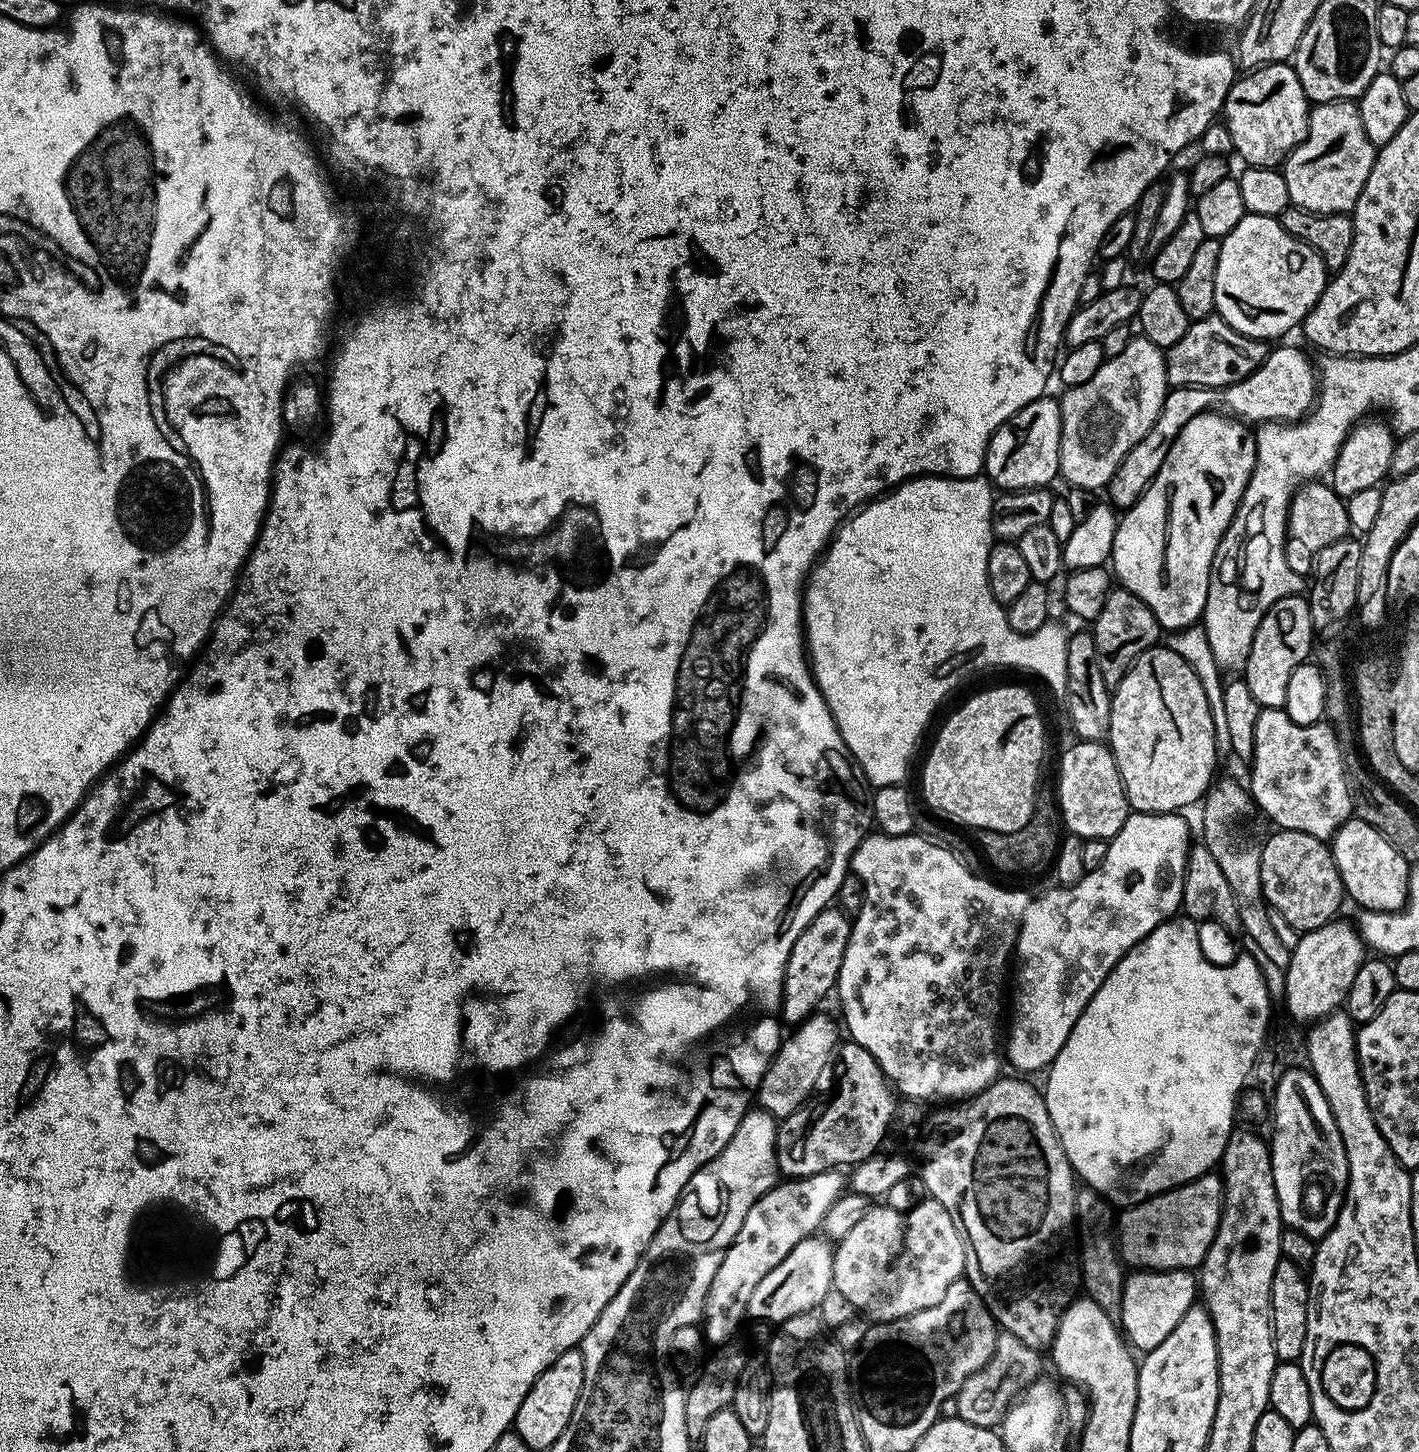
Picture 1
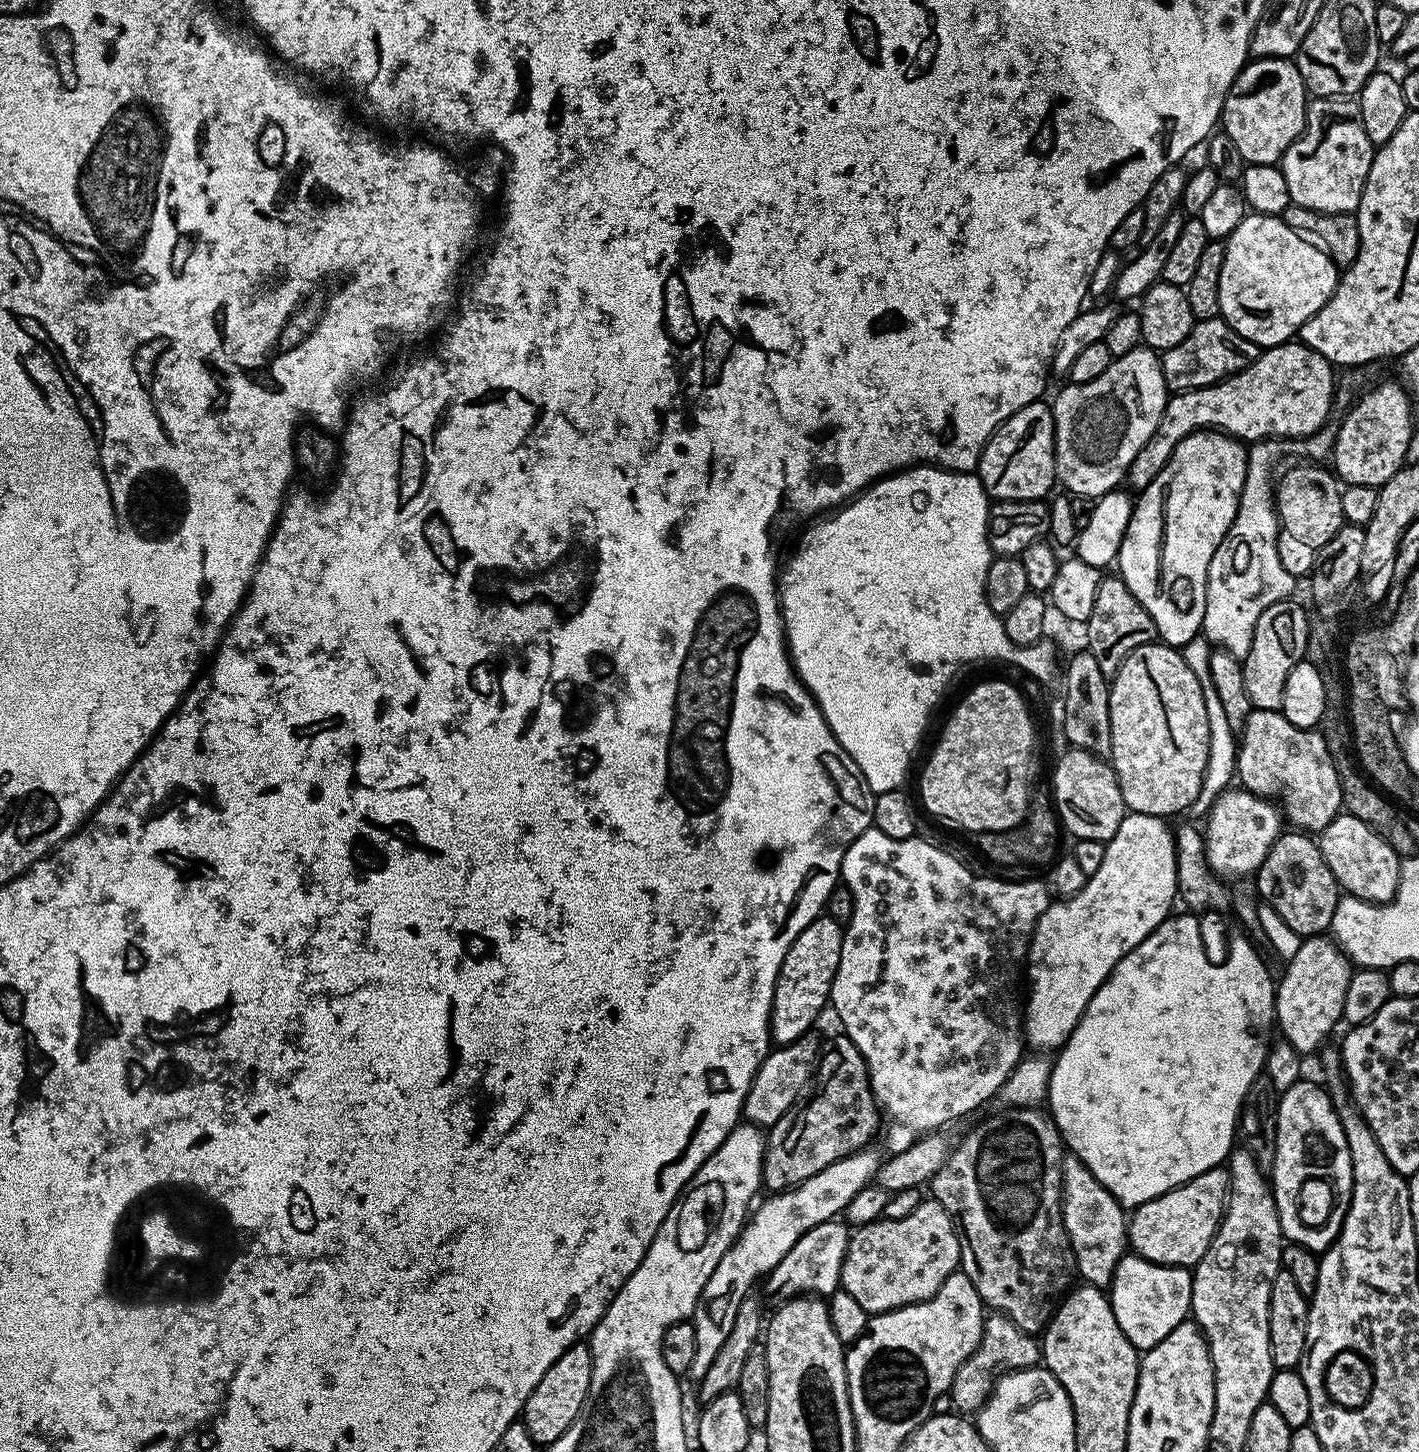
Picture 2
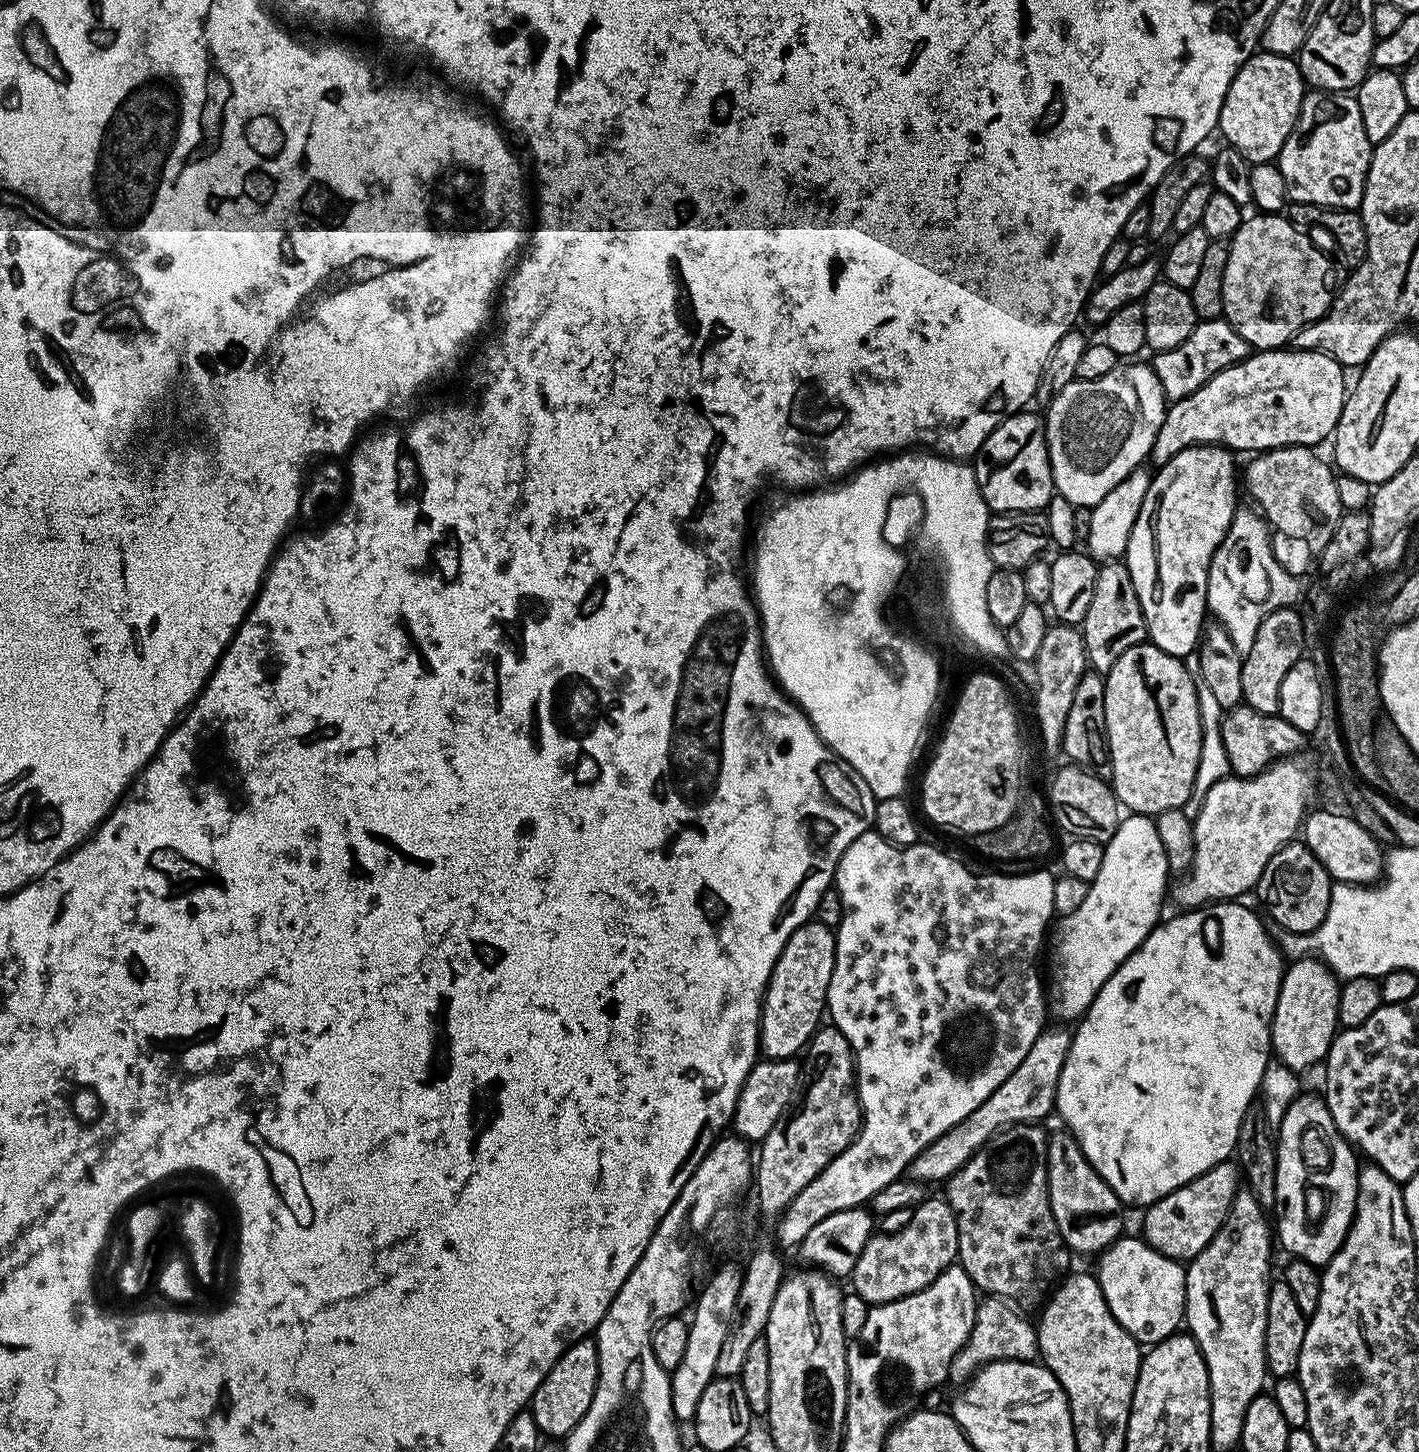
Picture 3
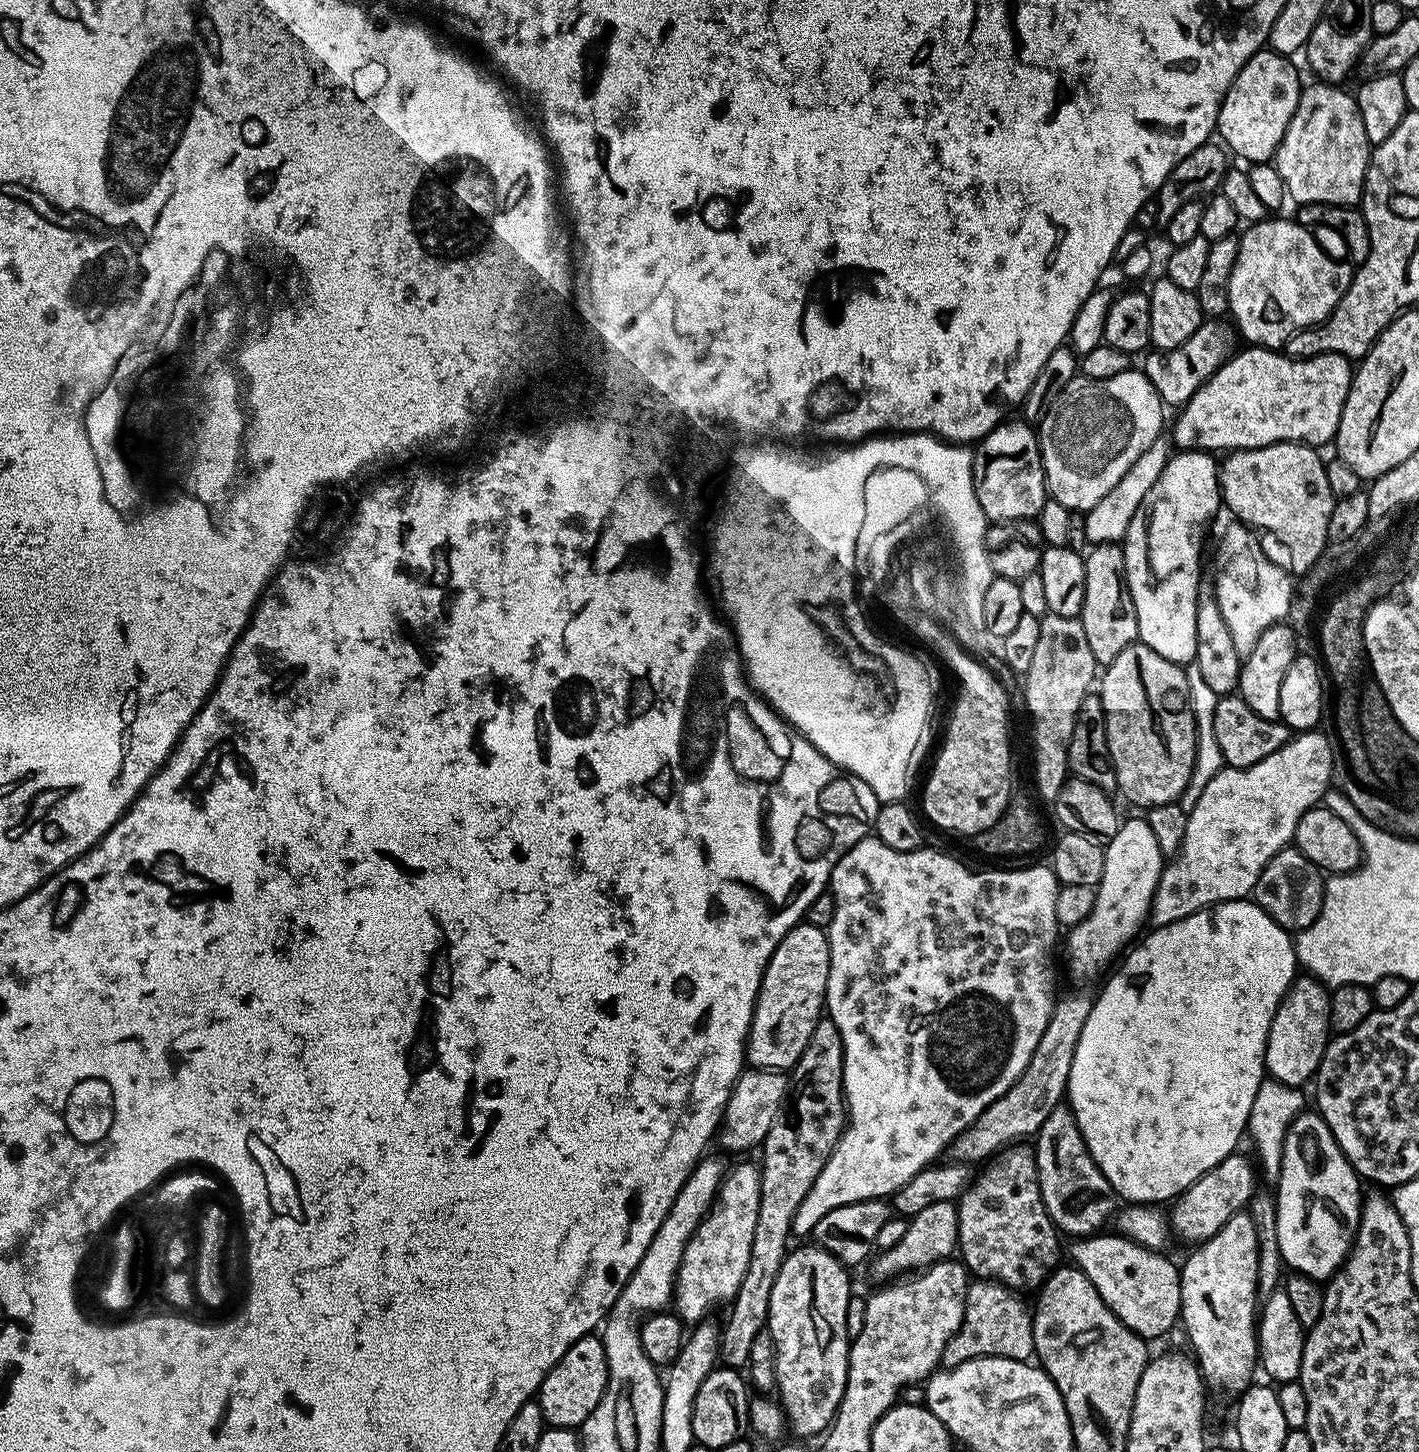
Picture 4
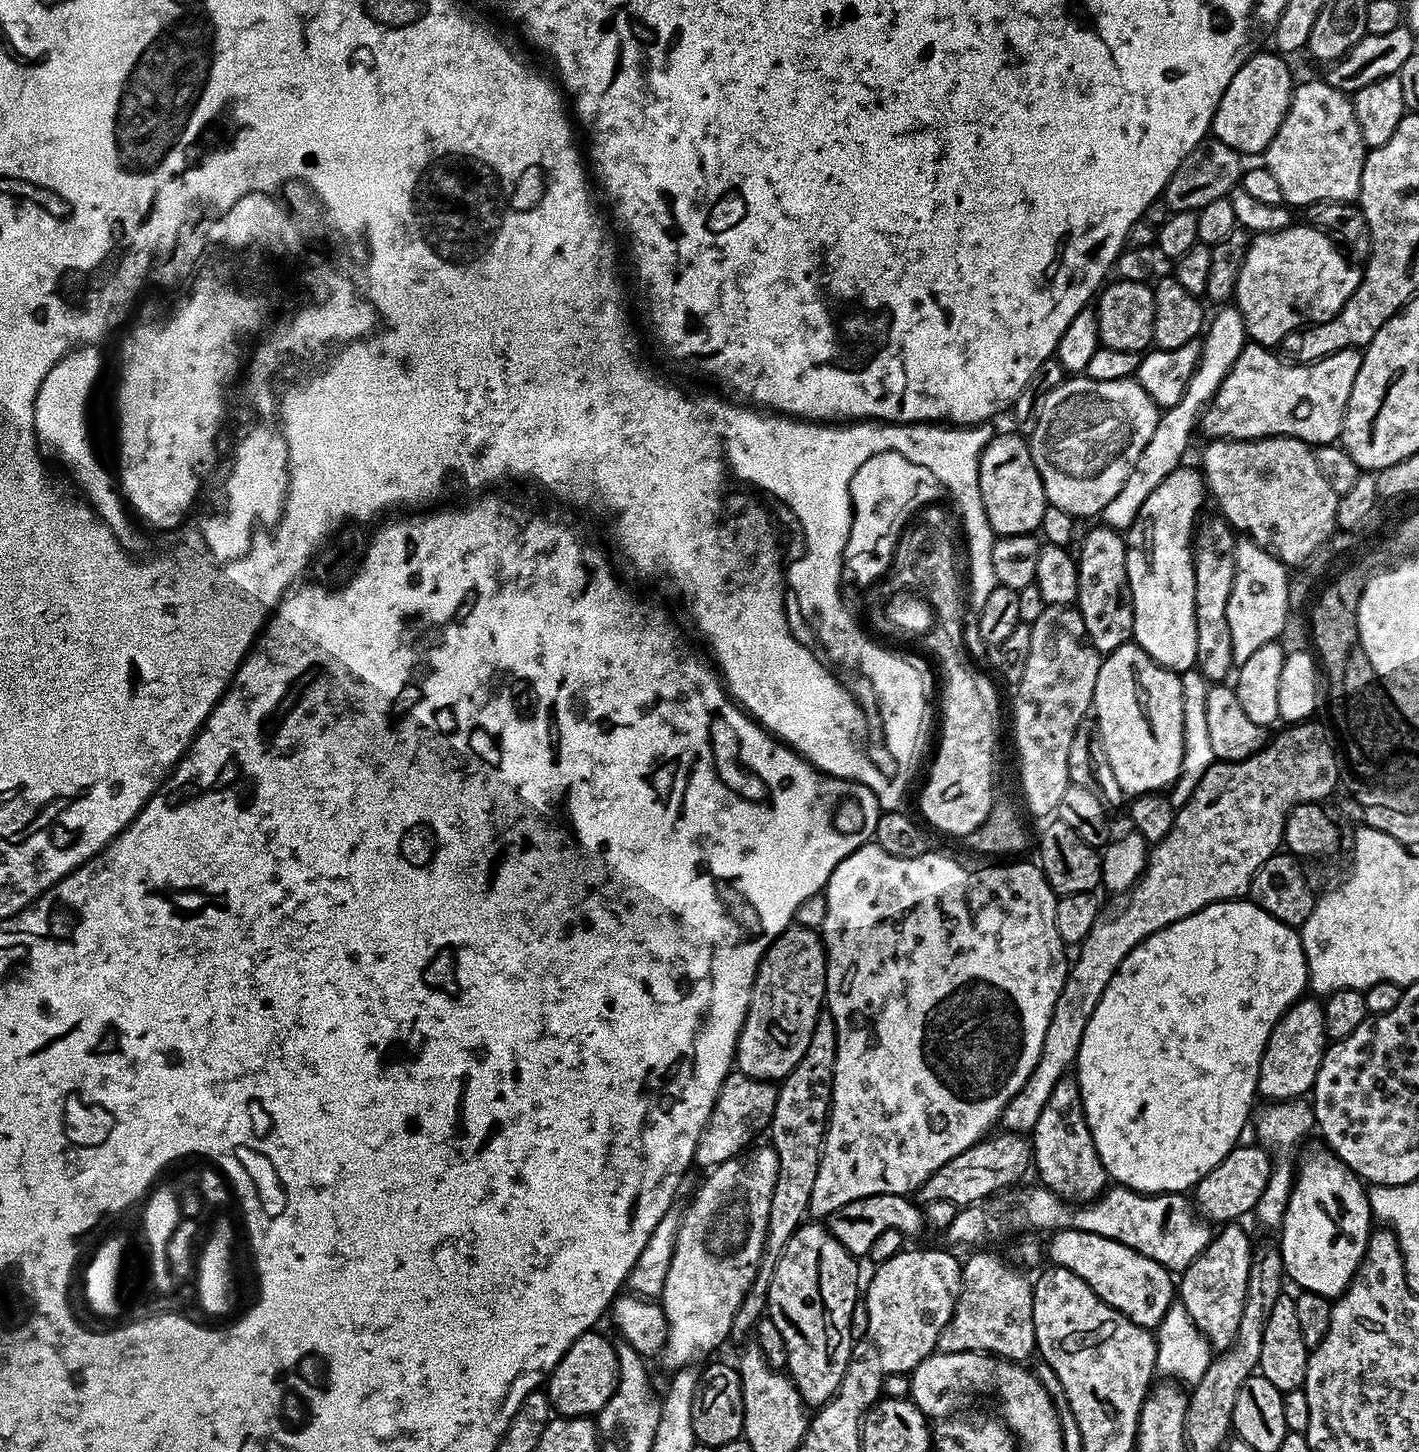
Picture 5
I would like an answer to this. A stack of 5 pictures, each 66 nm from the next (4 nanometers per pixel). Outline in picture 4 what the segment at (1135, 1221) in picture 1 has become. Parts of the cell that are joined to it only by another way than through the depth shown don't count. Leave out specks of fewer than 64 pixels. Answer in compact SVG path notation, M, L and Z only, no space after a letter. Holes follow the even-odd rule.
M1233 1154L1227 1156L1222 1162L1218 1162L1218 1166L1214 1166L1202 1178L1198 1178L1188 1189L1171 1201L1170 1207L1170 1228L1173 1233L1176 1232L1184 1240L1196 1240L1192 1242L1203 1242L1211 1238L1214 1234L1218 1234L1218 1230L1222 1230L1222 1226L1226 1226L1226 1222L1230 1222L1230 1218L1235 1212L1245 1211L1248 1207L1248 1201L1255 1194L1258 1181L1258 1172L1252 1169L1252 1164L1248 1161L1249 1157L1244 1154Z

